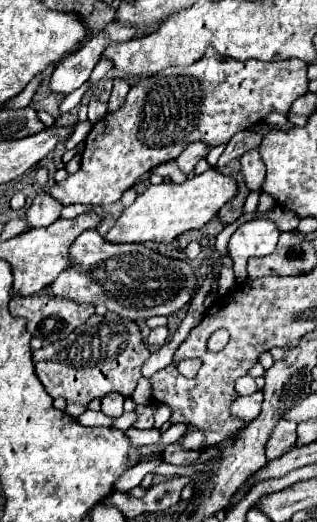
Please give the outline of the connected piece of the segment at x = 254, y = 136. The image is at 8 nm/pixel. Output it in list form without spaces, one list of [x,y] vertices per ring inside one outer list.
[[[241,131],[236,133],[226,145],[226,149],[220,156],[216,169],[220,170],[232,159],[240,158],[247,151],[258,147],[263,139],[263,134],[253,133],[252,131]]]

